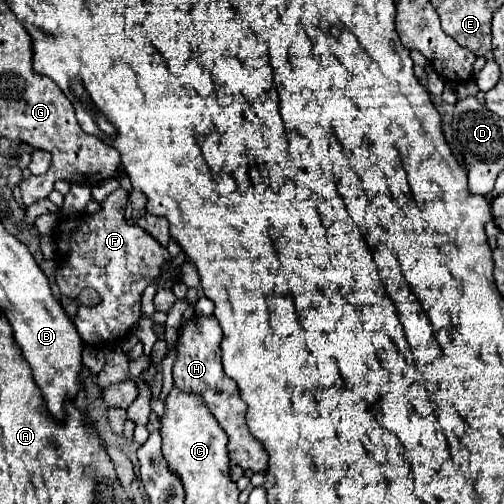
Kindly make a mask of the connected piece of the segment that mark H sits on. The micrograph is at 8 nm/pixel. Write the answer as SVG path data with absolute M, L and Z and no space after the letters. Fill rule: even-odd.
M193 316L193 320L183 326L179 330L179 342L177 342L177 358L175 358L175 366L173 366L173 380L177 386L181 386L181 390L189 390L189 392L199 392L205 406L211 410L211 414L215 416L215 420L219 422L219 426L225 430L229 442L227 442L227 450L229 450L229 460L231 464L241 466L243 470L251 470L255 472L263 472L265 470L265 450L261 450L261 444L249 434L249 428L245 424L245 412L247 406L243 404L237 384L223 372L221 366L221 326L213 316Z

